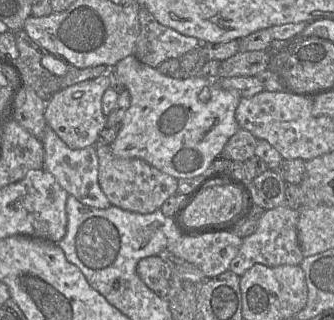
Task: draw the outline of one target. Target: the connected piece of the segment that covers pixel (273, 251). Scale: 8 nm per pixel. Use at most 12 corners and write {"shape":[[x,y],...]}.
{"shape":[[265,210],[229,271],[300,265],[299,210]]}

